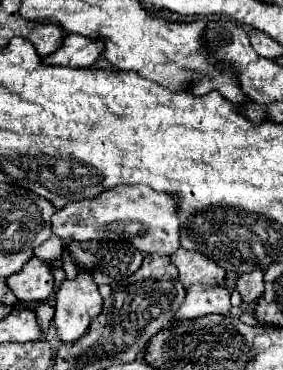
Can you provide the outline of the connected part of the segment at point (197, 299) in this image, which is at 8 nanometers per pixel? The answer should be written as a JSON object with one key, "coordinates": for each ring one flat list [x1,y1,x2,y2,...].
{"coordinates":[[191,285,187,289,187,297,179,311,173,315,171,325,177,321,187,321,187,319,199,319,209,313,219,313,227,315,231,309,229,301,229,289,223,285]]}

